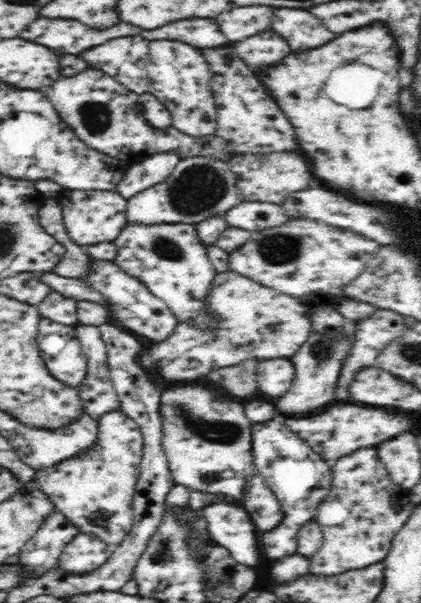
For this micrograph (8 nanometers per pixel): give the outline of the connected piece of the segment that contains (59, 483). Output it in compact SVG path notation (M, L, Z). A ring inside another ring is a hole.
M121 409L103 413L97 422L98 437L92 448L60 465L36 471L34 479L65 519L112 548L124 541L133 524L133 500L145 444L136 421Z

